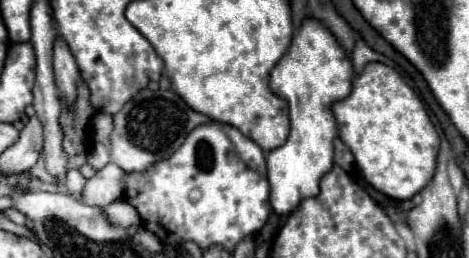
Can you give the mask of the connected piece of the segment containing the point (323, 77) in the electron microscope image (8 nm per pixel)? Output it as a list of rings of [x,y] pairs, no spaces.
[[[305,19],[295,33],[289,51],[271,71],[269,89],[289,103],[291,131],[287,141],[267,153],[267,179],[271,183],[271,207],[277,215],[289,215],[297,205],[319,193],[319,181],[333,167],[333,139],[337,123],[331,105],[351,93],[353,65],[337,39],[319,21]]]

